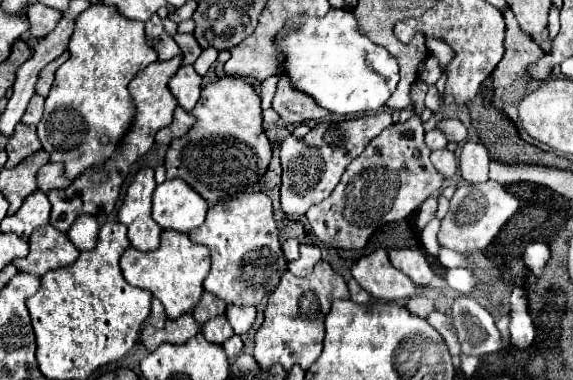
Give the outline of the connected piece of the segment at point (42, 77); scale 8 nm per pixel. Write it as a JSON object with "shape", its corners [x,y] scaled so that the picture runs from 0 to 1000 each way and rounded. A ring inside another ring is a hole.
{"shape":[[[117,134],[68,187],[68,213],[65,213],[65,224],[61,224],[61,245],[65,245],[65,250],[72,250],[72,255],[82,255],[82,250],[86,250],[86,234],[89,234],[89,224],[92,224],[92,203],[96,203],[96,187],[99,187],[99,176],[103,176],[113,155],[120,155],[120,139],[117,139]]]}

